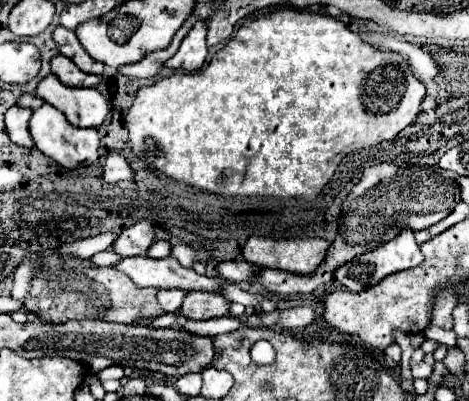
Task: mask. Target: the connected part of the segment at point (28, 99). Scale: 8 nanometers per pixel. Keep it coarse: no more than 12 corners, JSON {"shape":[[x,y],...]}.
{"shape":[[22,94],[18,106],[38,110],[44,100],[36,94]]}

